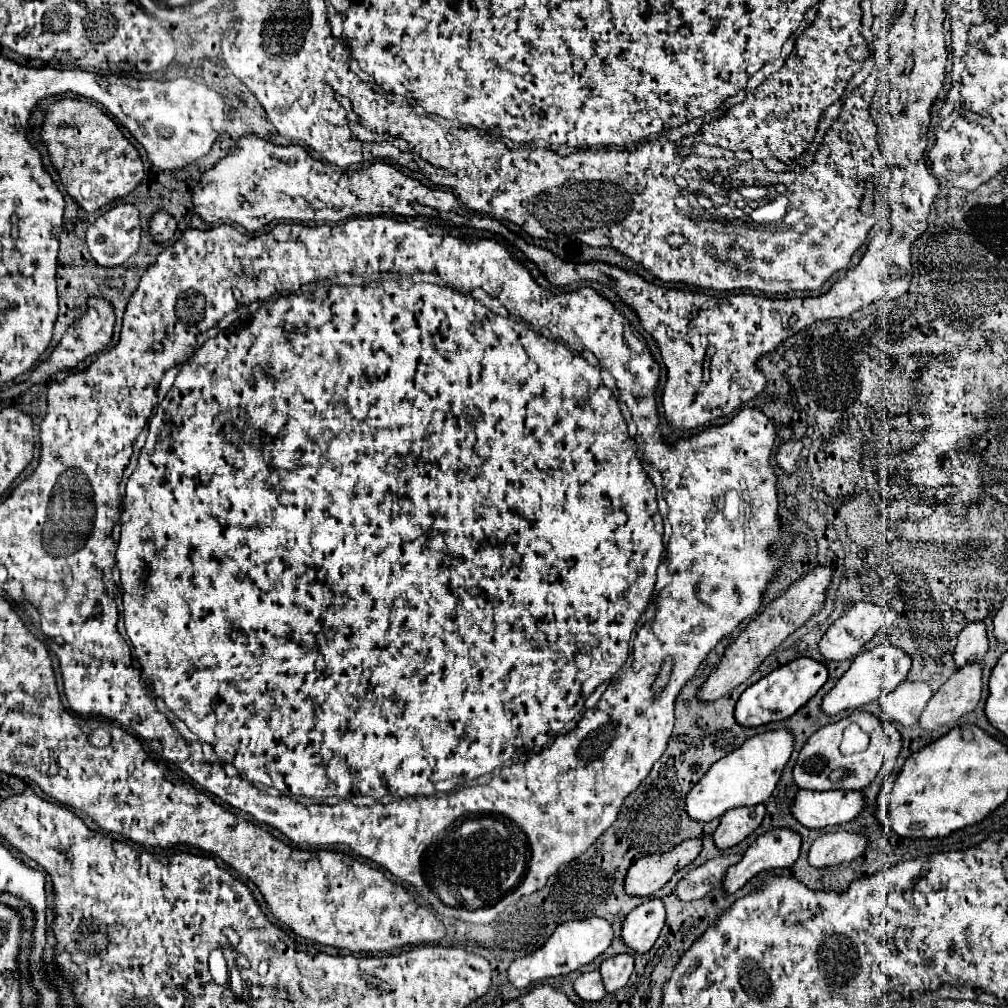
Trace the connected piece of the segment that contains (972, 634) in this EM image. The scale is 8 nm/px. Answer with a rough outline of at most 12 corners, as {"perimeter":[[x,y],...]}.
{"perimeter":[[968,623],[954,649],[954,665],[978,663],[988,651],[986,625]]}

